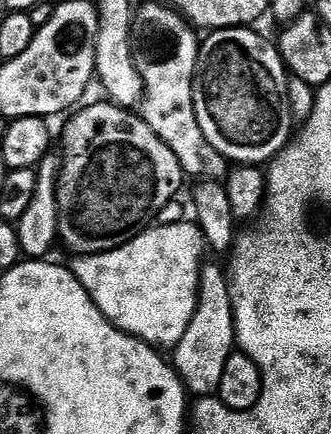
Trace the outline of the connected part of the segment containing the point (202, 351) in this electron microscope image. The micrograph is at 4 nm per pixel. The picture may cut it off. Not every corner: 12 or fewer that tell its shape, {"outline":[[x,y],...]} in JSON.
{"outline":[[204,264],[173,364],[195,395],[219,392],[236,352],[226,268]]}

